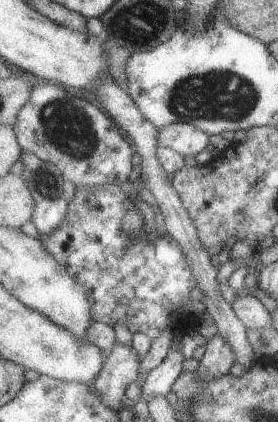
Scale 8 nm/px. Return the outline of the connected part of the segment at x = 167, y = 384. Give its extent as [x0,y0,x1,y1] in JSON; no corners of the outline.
[142,349,185,401]

